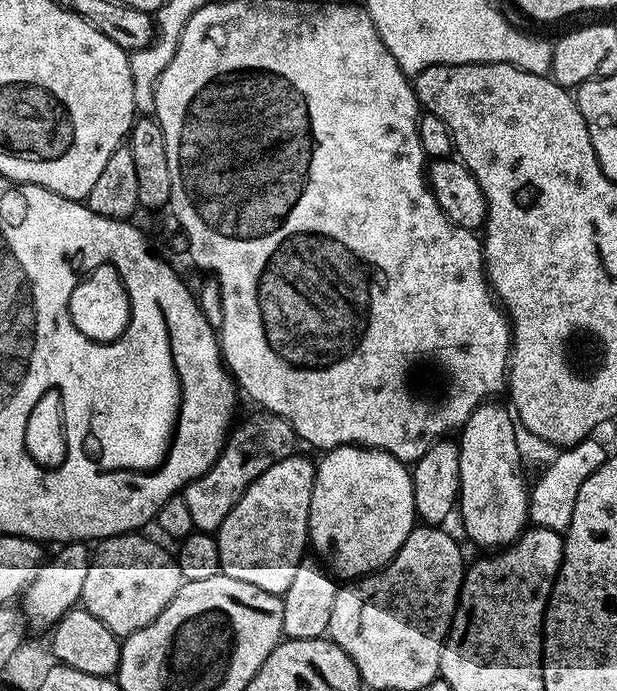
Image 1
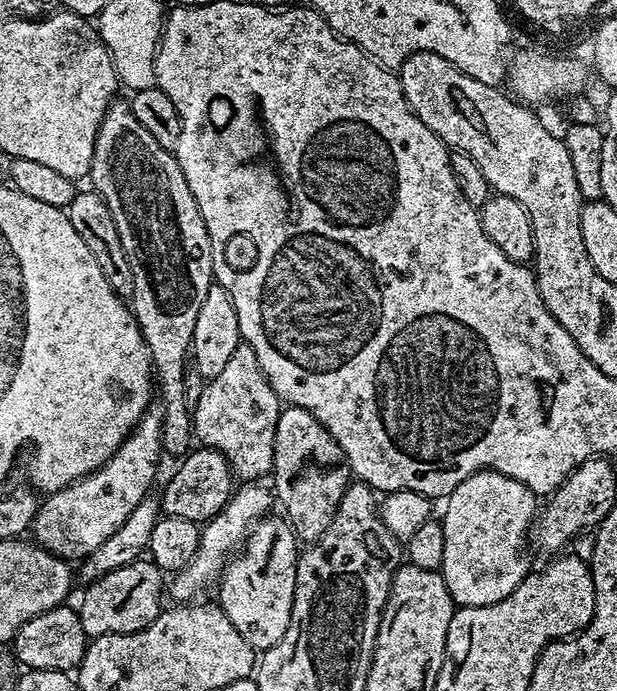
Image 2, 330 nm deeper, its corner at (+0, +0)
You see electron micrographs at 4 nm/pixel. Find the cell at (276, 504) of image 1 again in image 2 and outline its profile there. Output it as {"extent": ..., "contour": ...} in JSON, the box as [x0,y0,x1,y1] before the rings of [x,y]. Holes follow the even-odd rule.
{"extent":[218,514,298,650],"contour":[[[269,514],[252,527],[244,547],[229,559],[218,577],[218,607],[234,622],[234,630],[246,638],[253,650],[274,646],[286,634],[294,606],[298,541],[287,519],[277,516]]]}

